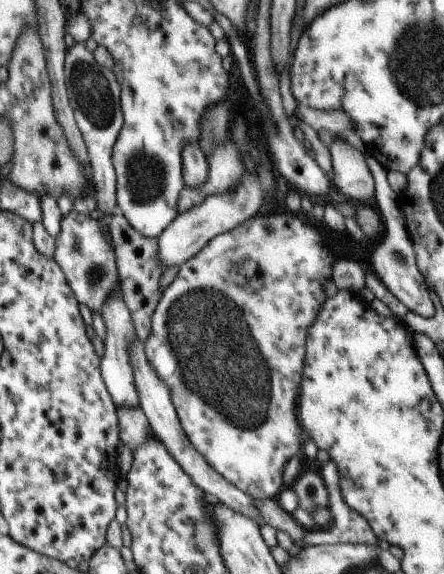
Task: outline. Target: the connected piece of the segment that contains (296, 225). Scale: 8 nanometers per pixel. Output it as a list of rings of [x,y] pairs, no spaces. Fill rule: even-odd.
[[[260,212],[249,217],[239,226],[233,227],[230,231],[216,235],[199,252],[179,265],[176,276],[163,289],[160,299],[155,305],[155,310],[152,312],[149,336],[143,343],[145,358],[158,379],[166,384],[174,412],[185,436],[218,475],[251,498],[276,499],[278,493],[284,489],[281,480],[283,465],[288,459],[294,457],[296,450],[300,449],[300,445],[302,445],[301,427],[297,419],[296,395],[298,395],[300,371],[302,371],[302,361],[305,356],[305,337],[307,329],[316,319],[324,300],[327,298],[322,291],[322,285],[326,279],[330,279],[331,267],[335,259],[345,257],[344,251],[336,243],[329,243],[314,228],[314,225],[308,224],[298,214],[268,213],[266,215],[266,213]]]

